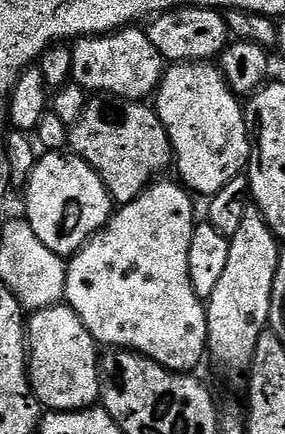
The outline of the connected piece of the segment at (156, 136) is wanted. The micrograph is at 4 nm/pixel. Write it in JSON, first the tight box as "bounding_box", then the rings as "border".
{"bounding_box":[69,98,174,205],"border":[[[113,98],[90,99],[89,105],[83,112],[83,118],[79,118],[79,122],[72,125],[69,133],[69,148],[72,155],[85,160],[101,175],[101,180],[107,186],[109,195],[118,205],[131,203],[158,177],[165,174],[160,174],[160,172],[165,172],[168,168],[170,171],[174,163],[173,147],[169,141],[169,135],[163,122],[157,117],[156,111],[148,103],[132,100],[118,102]]]}

